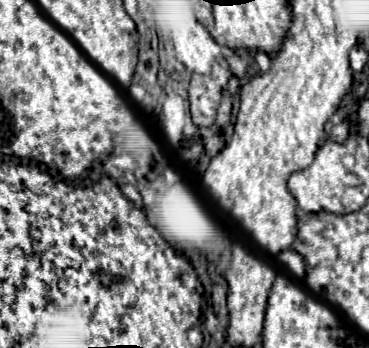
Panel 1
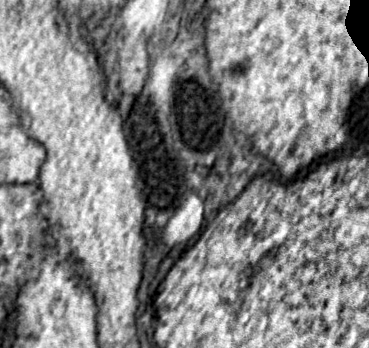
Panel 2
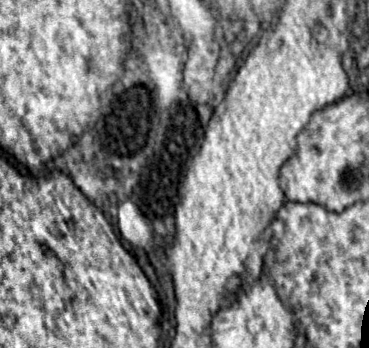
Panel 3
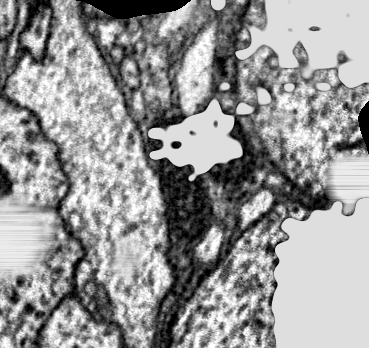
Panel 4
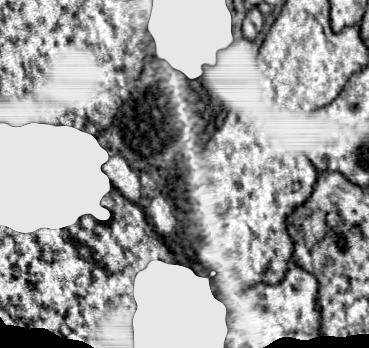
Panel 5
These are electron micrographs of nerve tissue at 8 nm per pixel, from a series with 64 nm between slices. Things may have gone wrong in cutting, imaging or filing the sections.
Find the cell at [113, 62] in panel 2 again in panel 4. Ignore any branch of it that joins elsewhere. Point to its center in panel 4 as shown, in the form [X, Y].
[129, 73]

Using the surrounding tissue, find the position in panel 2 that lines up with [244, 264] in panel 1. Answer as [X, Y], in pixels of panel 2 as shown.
[121, 268]

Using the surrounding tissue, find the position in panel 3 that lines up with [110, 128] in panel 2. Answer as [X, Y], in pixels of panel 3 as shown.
[217, 140]

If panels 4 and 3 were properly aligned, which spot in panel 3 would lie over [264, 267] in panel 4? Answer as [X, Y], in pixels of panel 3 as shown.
[74, 240]

